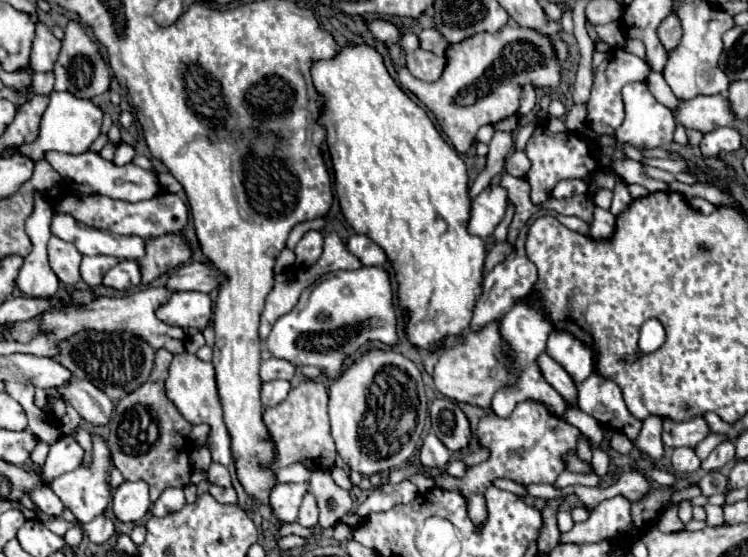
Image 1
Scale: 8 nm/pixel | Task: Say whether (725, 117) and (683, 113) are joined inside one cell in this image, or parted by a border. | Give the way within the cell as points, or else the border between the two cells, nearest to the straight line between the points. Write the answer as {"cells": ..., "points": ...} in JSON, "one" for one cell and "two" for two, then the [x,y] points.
{"cells":"one","points":[[704,114]]}

